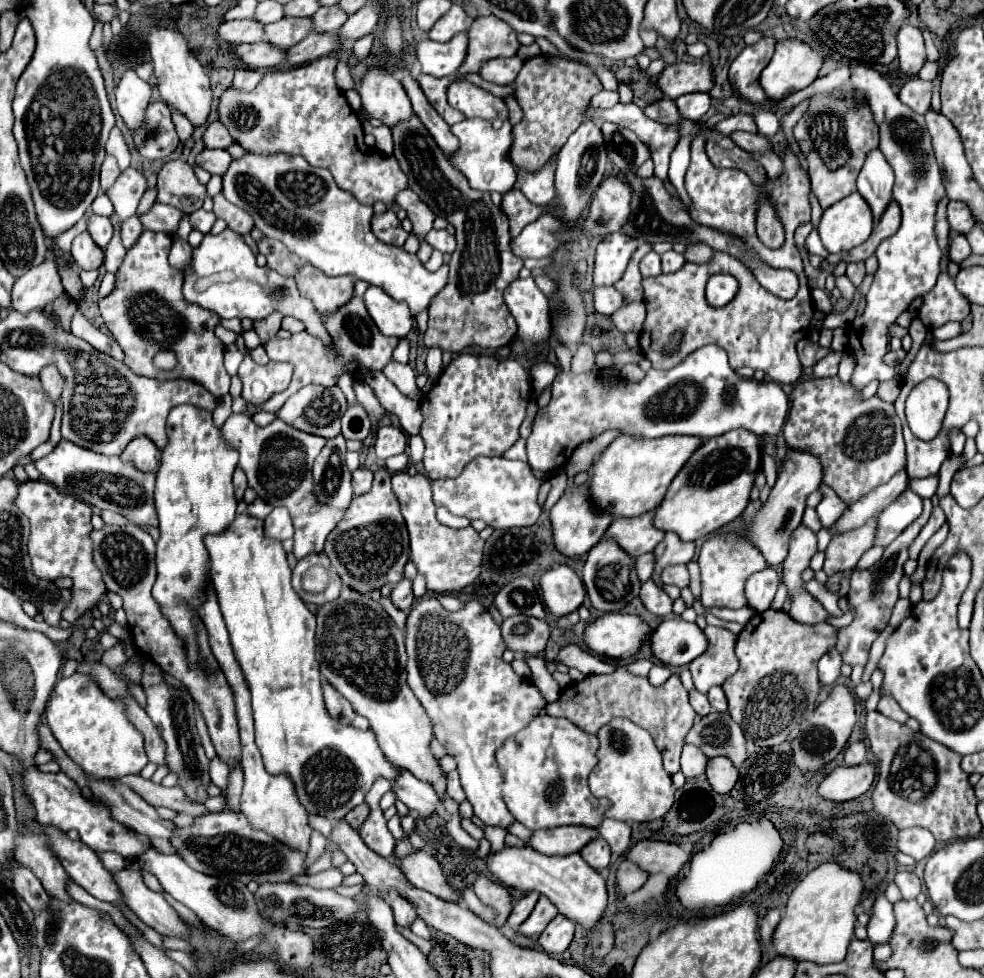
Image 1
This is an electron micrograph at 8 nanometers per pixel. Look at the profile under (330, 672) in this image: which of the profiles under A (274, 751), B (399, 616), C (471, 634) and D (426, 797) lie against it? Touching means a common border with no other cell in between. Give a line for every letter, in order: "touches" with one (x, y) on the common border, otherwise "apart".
A: touches (314, 650)
B: touches (390, 617)
C: touches (412, 690)
D: touches (423, 780)

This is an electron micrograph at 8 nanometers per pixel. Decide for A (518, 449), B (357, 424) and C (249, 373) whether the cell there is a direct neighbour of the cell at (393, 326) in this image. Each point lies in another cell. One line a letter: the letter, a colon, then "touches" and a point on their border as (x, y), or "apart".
A: apart
B: apart
C: apart

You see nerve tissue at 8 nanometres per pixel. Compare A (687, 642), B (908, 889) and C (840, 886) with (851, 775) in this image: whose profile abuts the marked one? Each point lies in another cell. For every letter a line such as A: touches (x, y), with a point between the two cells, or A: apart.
A: apart
B: apart
C: apart

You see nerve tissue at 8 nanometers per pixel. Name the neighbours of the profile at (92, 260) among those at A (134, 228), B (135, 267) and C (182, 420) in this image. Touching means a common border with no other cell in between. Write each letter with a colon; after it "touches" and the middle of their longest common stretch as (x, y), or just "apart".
A: apart
B: apart
C: apart

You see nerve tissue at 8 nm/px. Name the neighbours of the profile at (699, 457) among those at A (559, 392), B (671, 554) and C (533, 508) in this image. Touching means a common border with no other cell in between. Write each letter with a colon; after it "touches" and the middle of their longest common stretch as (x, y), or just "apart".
A: touches (735, 429)
B: touches (679, 537)
C: apart

